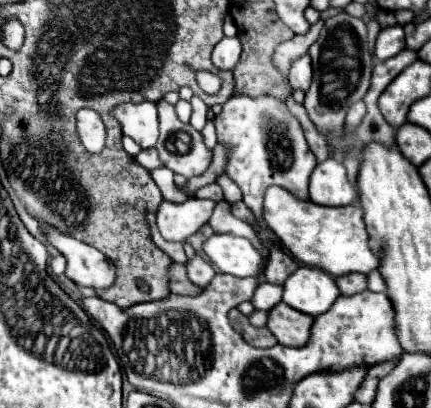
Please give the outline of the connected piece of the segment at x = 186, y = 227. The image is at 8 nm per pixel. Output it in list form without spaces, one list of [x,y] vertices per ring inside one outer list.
[[[189,198],[183,204],[163,202],[157,212],[157,228],[169,242],[185,242],[211,218],[215,208],[213,200]]]

